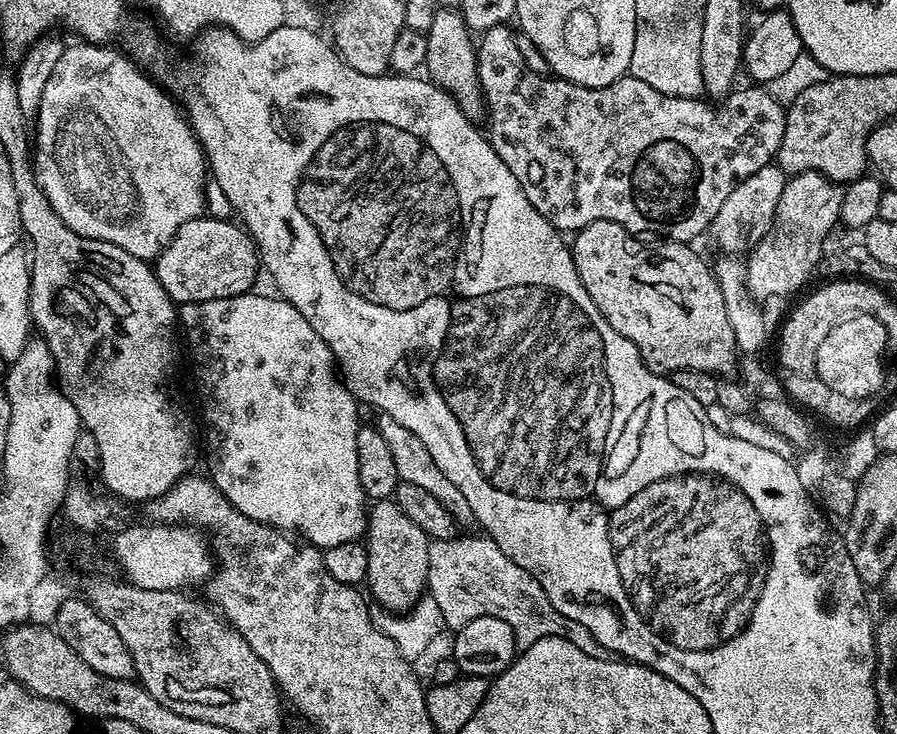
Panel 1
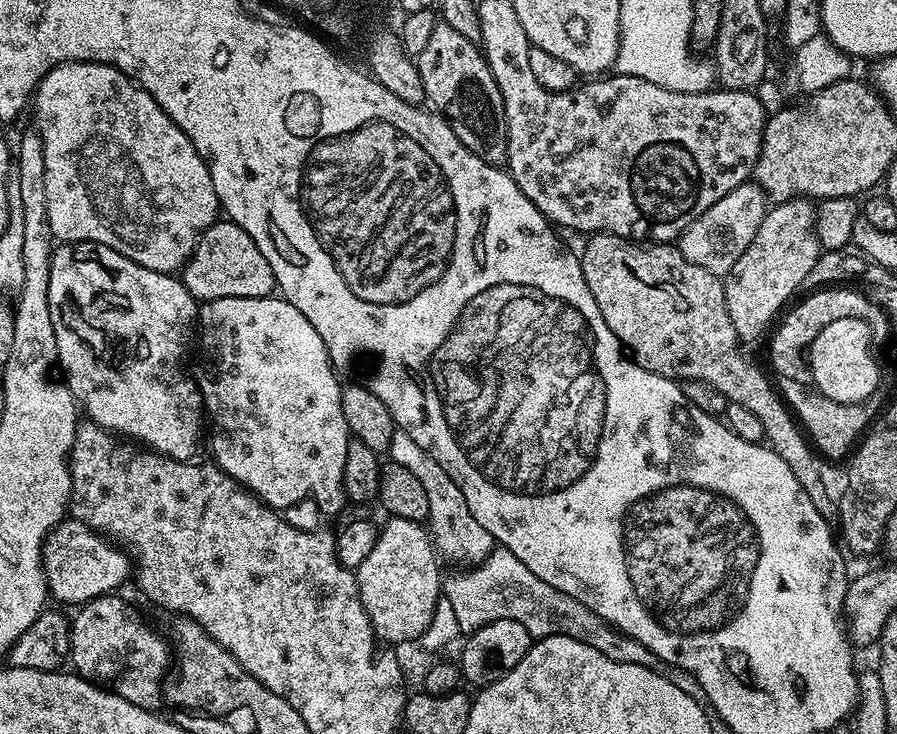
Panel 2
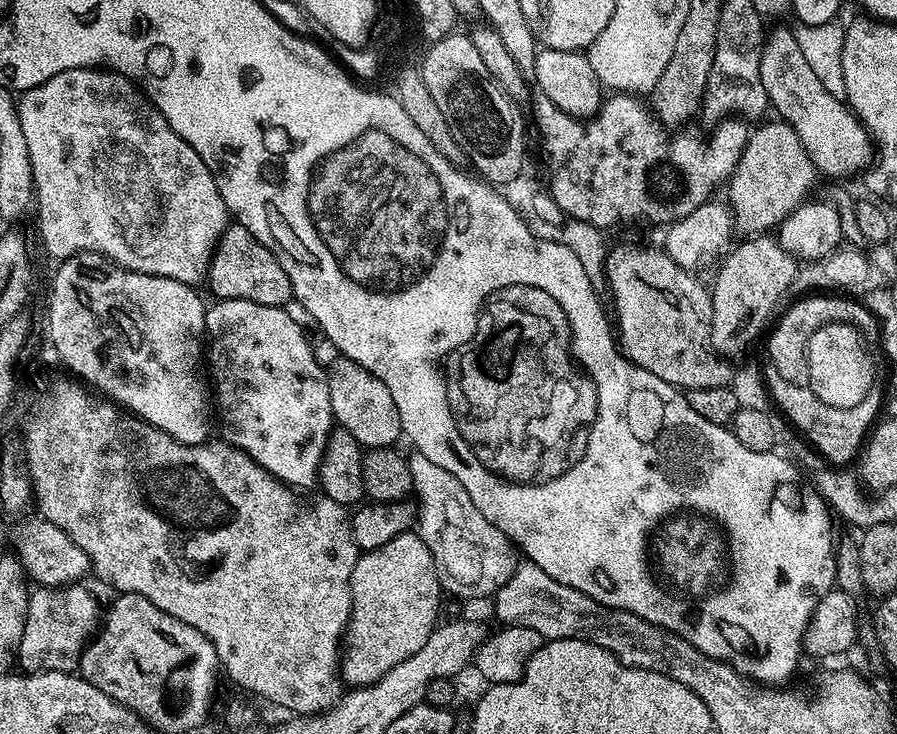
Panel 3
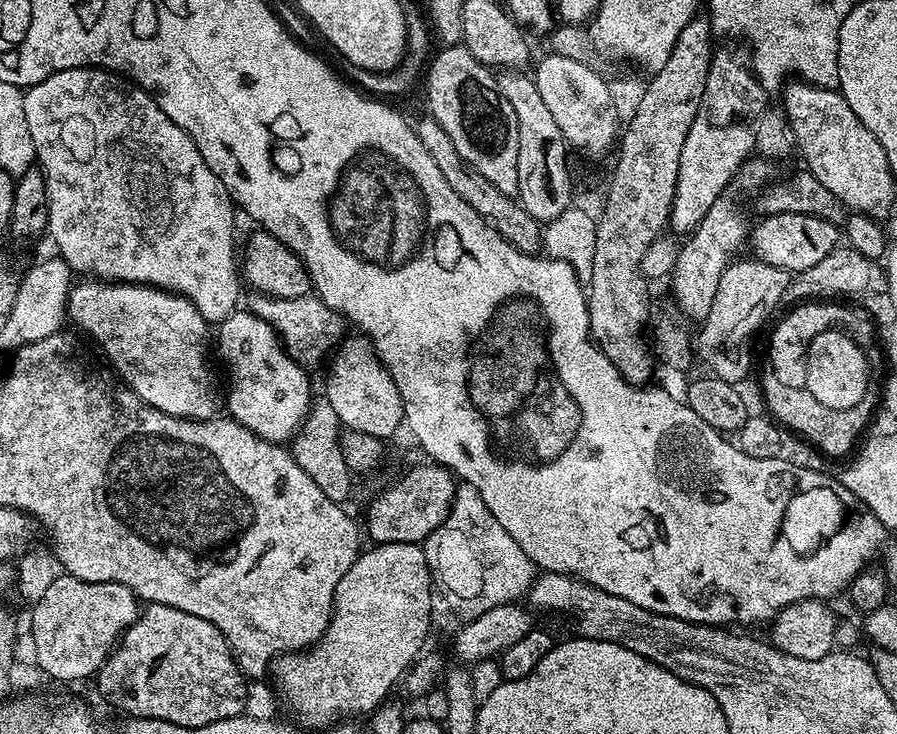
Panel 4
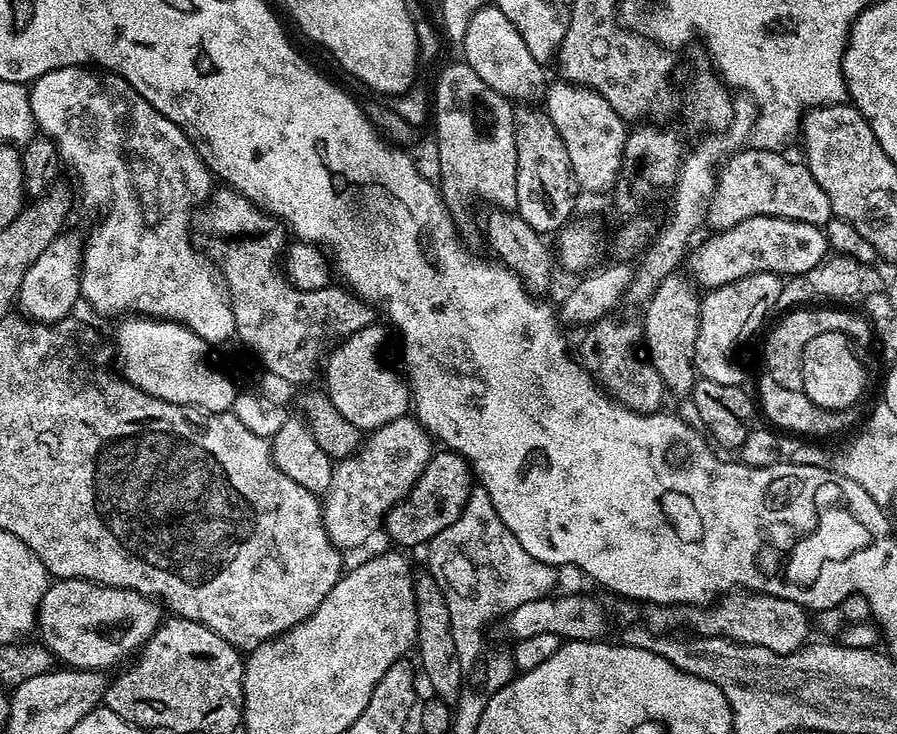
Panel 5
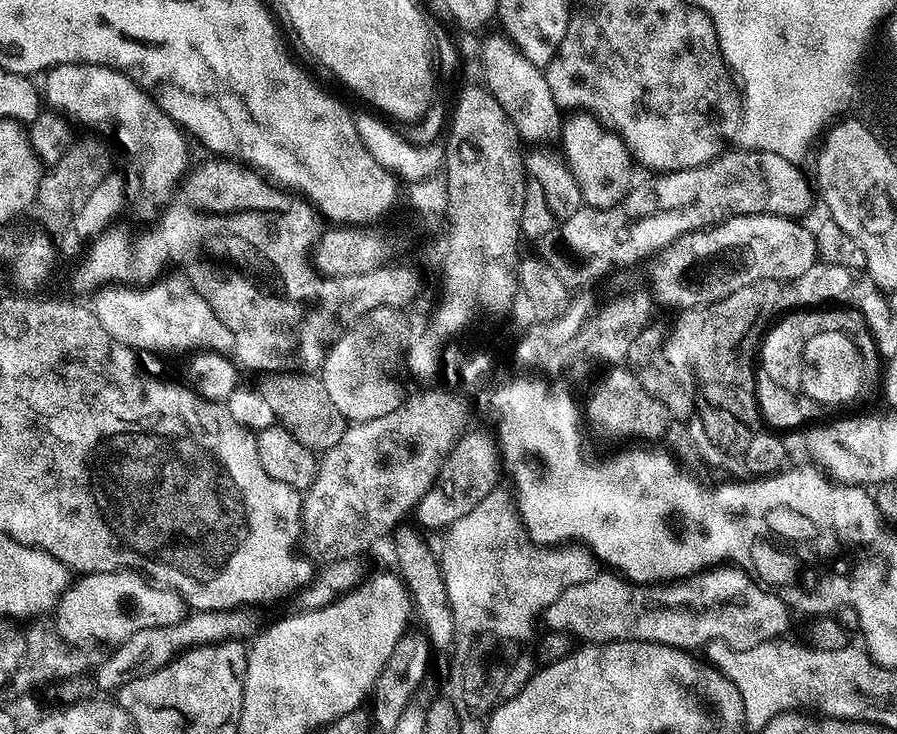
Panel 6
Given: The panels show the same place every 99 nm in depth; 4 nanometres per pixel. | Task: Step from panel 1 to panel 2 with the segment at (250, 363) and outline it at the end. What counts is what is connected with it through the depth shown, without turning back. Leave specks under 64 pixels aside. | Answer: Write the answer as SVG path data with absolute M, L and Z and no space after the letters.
M279 295L263 296L262 298L218 298L205 300L198 308L198 336L200 332L200 396L204 399L207 419L212 419L216 433L212 436L212 448L216 451L214 462L227 476L236 479L240 487L248 489L254 496L260 497L265 504L277 510L292 508L299 500L312 496L314 503L320 507L324 516L336 516L346 505L344 494L344 471L346 470L346 446L350 439L347 428L346 415L343 414L343 392L340 384L341 377L337 369L332 366L332 359L328 356L328 347L322 342L318 330L310 326L310 318L302 314L290 301Z

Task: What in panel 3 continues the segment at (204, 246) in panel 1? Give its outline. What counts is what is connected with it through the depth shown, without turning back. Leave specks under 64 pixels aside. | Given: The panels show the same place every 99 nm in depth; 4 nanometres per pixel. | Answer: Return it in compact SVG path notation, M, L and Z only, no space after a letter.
M235 222L229 223L228 228L220 236L216 248L212 251L212 260L208 263L206 285L213 292L213 297L221 300L249 300L262 306L283 308L293 299L292 283L278 262L276 255L246 226Z

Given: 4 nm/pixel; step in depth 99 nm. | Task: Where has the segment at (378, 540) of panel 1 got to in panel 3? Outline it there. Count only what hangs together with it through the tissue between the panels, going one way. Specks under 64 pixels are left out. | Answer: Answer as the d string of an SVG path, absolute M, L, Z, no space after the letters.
M409 530L398 534L394 538L390 538L390 542L386 542L386 546L378 546L373 552L357 555L352 575L352 616L348 619L346 643L342 648L342 663L340 665L343 683L348 686L373 684L376 680L381 680L390 670L394 670L394 666L398 666L398 662L406 662L406 658L410 658L410 654L418 654L418 650L422 650L422 646L426 646L426 638L430 638L430 634L438 626L436 611L440 608L440 596L442 597L442 589L434 566L434 554L430 554L426 542L422 542L422 538L415 531Z

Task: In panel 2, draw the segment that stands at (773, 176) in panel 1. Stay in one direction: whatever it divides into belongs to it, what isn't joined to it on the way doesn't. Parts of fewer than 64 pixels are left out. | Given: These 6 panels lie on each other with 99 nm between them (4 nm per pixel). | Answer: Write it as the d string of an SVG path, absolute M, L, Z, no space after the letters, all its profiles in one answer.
M750 180L739 184L695 219L678 238L676 246L687 261L722 278L754 240L767 209L768 197L759 184Z

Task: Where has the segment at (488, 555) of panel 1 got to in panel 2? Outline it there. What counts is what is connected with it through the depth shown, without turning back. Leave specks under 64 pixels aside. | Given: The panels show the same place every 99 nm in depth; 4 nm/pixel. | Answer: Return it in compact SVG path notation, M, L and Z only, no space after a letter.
M502 546L493 547L492 553L480 564L467 570L456 570L452 577L442 584L443 599L450 602L454 614L458 617L461 633L467 634L486 626L495 620L510 618L514 622L522 622L526 630L534 638L542 636L569 636L578 642L586 642L586 646L594 646L606 658L614 658L614 662L630 662L641 664L647 668L656 668L656 656L625 632L613 628L594 610L582 606L570 594L562 594L554 590L538 574L530 574L510 550Z

